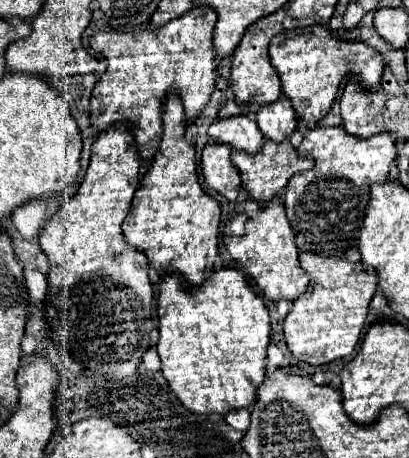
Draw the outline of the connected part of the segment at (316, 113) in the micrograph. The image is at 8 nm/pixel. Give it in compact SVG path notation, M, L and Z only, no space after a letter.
M328 26L310 32L282 32L270 42L270 60L278 70L282 92L292 100L300 120L318 122L328 112L344 78L358 78L368 86L378 86L384 70L380 52L364 42L340 40Z

